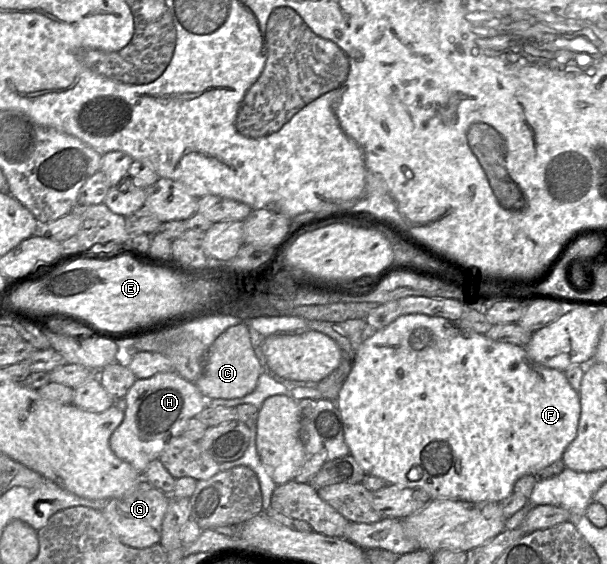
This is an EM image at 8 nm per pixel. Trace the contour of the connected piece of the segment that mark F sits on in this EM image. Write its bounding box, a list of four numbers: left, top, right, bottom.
[336,314,581,502]

